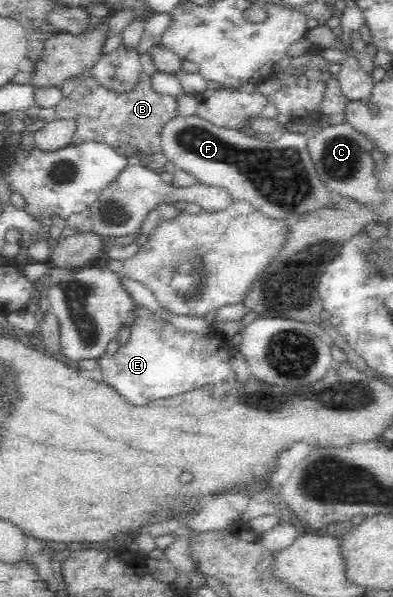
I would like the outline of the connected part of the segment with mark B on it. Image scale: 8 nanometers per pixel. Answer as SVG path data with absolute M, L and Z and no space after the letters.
M90 70L80 75L66 78L60 87L62 99L50 108L30 104L21 115L34 121L56 121L68 119L75 123L72 144L96 141L116 148L124 157L142 157L159 151L159 129L161 125L177 113L175 97L156 93L151 86L151 79L146 73L138 75L137 82L131 90L118 92L102 84L91 75Z

